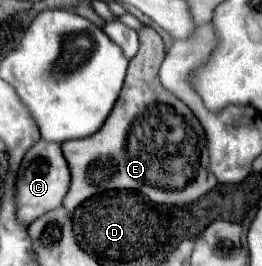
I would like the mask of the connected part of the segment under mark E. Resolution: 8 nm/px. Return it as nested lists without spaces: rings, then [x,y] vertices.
[[[144,26],[140,32],[140,50],[130,60],[124,88],[104,126],[80,140],[62,144],[64,156],[72,170],[72,186],[62,206],[72,212],[86,198],[104,190],[138,190],[154,204],[184,206],[208,194],[216,184],[216,176],[208,166],[208,146],[202,124],[196,114],[158,80],[158,68],[166,56],[166,48],[158,32]]]

